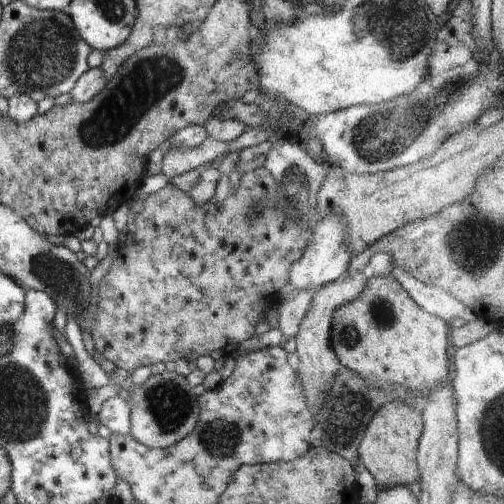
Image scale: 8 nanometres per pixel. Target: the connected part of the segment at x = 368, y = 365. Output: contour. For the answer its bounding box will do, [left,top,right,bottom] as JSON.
[331,274,450,390]

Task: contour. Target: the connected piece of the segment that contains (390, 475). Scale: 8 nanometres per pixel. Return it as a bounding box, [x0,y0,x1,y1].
[358,400,423,489]

